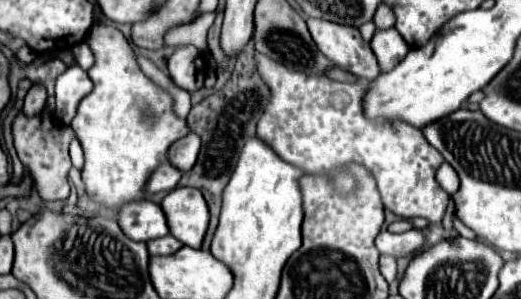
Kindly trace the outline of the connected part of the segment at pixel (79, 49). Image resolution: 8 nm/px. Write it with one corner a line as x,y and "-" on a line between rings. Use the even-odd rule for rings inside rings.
80,42
78,46
72,48
74,52
74,58
76,58
76,64
82,68
82,70
90,70
92,64
94,64
94,56
92,56
92,50
86,42

